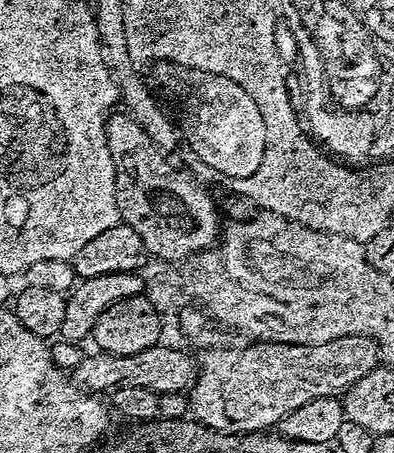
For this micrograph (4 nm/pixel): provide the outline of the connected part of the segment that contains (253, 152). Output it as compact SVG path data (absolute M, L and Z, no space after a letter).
M157 62L151 71L154 85L157 83L159 87L181 96L185 103L185 116L189 119L185 132L183 128L184 143L185 140L189 143L190 150L207 167L214 168L221 176L229 176L230 181L242 180L259 170L263 150L267 150L267 124L263 122L263 114L259 114L259 106L255 106L255 98L251 98L243 86L231 82L231 78L178 64Z

